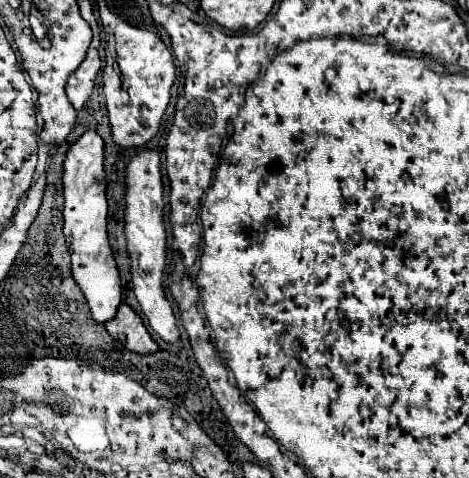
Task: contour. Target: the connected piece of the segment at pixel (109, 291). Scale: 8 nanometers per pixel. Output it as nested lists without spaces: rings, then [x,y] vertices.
[[[95,130],[85,132],[73,142],[63,162],[63,234],[69,246],[71,272],[87,298],[91,314],[97,322],[115,316],[121,304],[121,282],[115,258],[107,240],[107,198],[103,170],[103,140]]]

